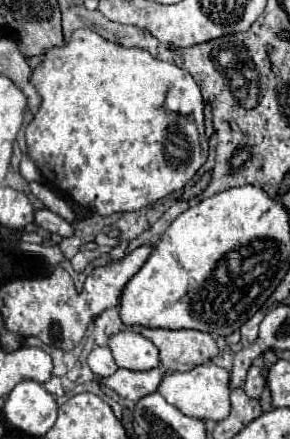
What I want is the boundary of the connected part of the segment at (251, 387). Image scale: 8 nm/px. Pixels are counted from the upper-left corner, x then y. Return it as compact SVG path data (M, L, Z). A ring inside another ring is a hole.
M253 365L253 367L249 369L249 373L247 373L247 381L245 381L245 385L243 385L243 391L245 391L249 397L257 399L257 397L261 395L261 391L263 391L263 385L265 385L265 379L263 379L263 375L261 375L261 369Z

